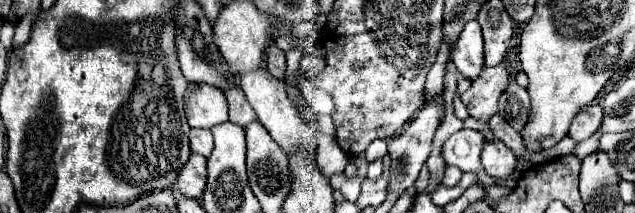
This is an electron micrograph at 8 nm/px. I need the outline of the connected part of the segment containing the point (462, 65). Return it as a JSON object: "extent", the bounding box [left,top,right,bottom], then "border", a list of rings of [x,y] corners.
{"extent":[451,22,483,80],"border":[[[467,22],[465,30],[461,32],[455,50],[451,52],[451,60],[457,66],[457,70],[475,80],[479,72],[483,70],[483,36],[479,22]]]}

